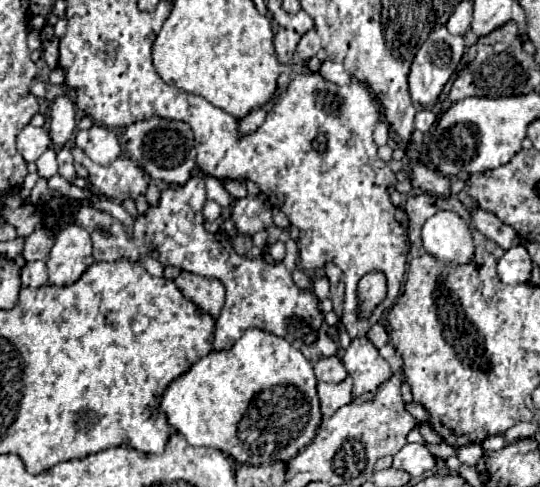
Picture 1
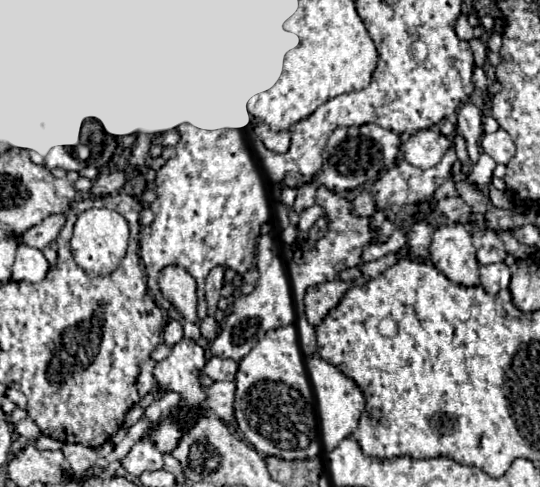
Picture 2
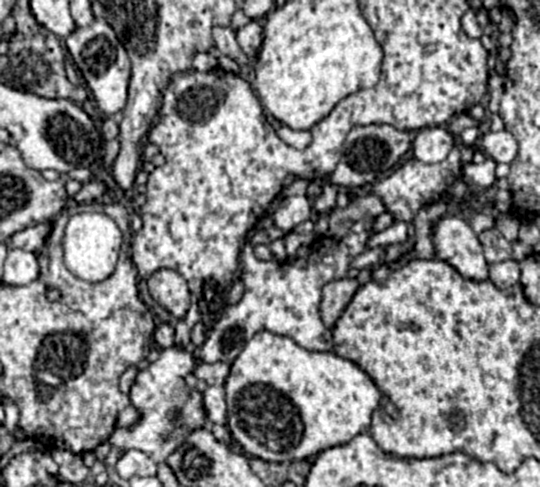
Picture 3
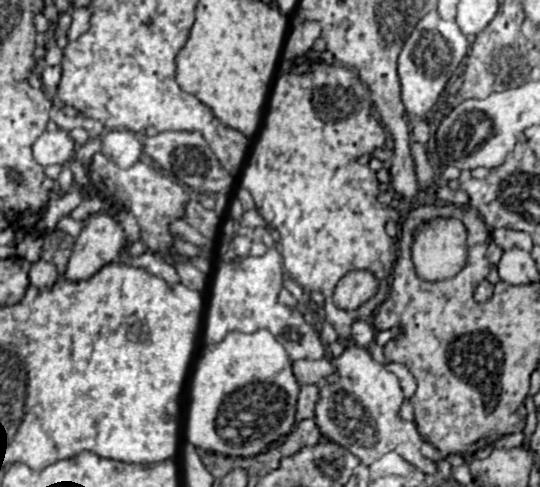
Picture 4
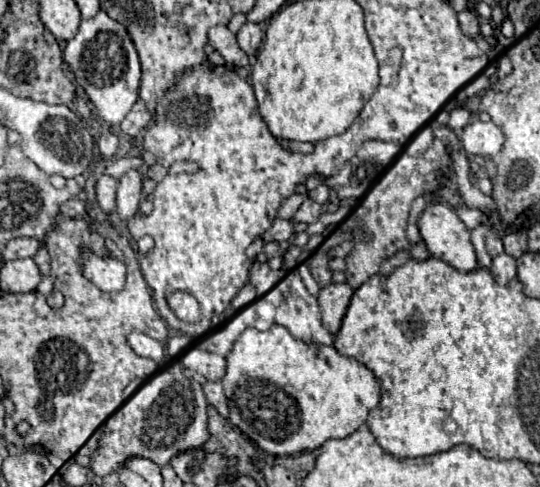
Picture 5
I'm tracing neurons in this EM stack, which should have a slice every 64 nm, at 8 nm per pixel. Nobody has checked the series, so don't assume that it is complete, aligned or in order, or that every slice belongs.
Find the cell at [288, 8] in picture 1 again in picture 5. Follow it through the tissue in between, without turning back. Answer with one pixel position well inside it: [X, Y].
[271, 1]

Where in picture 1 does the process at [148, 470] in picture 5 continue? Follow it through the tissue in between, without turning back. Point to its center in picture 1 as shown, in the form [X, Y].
[416, 459]

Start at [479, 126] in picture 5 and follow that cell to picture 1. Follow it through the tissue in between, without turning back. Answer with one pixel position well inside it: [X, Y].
[32, 142]

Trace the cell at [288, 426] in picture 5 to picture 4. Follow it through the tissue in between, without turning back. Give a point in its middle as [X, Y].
[231, 399]

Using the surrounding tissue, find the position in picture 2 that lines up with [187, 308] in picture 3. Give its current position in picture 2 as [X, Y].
[197, 305]

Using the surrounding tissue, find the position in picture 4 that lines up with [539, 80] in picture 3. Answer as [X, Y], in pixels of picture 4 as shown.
[6, 81]

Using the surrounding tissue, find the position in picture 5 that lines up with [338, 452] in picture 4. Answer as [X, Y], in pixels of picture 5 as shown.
[185, 447]

